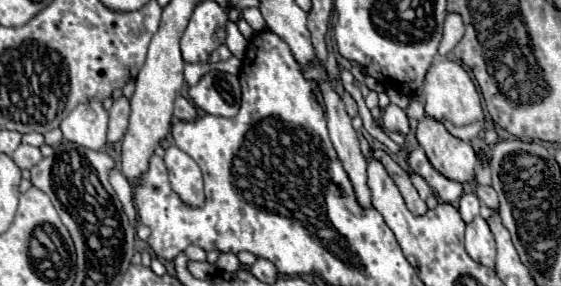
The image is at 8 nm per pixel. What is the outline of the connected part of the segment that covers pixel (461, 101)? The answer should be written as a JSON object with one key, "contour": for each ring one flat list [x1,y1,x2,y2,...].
{"contour":[[438,59,426,73,424,79,424,95,426,95,426,115,440,121,454,137,462,141,472,141,484,129,484,113,480,105,480,93,476,91,470,75,464,71,460,63]]}

